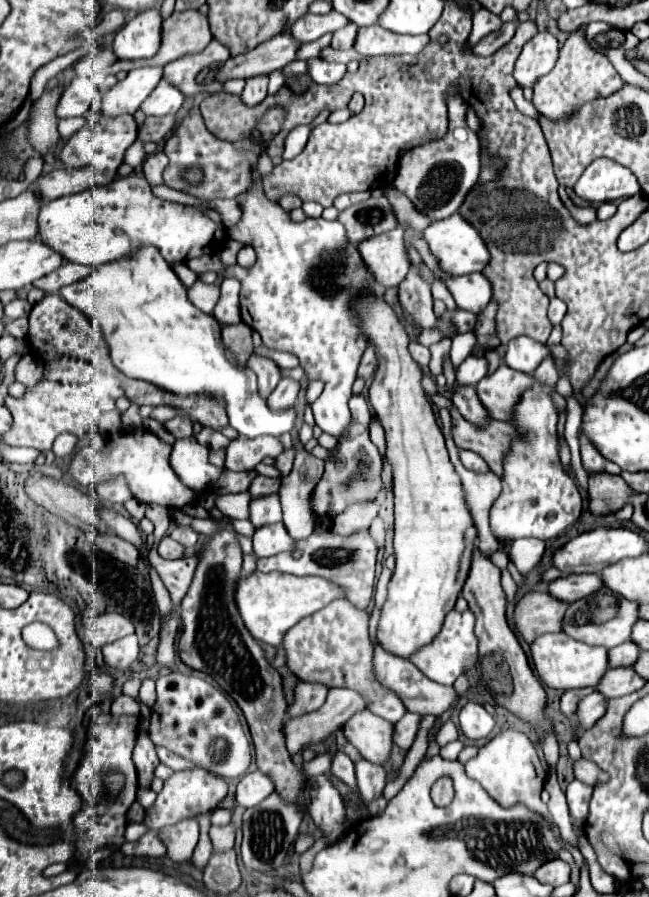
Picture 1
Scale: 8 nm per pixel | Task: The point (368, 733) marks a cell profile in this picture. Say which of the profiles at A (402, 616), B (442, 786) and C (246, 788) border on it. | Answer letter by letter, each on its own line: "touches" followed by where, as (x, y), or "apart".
A: apart
B: apart
C: apart

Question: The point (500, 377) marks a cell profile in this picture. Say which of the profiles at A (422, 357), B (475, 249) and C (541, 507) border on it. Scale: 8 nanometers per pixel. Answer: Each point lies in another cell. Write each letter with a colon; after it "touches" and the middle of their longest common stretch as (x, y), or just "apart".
A: apart
B: apart
C: touches (519, 402)

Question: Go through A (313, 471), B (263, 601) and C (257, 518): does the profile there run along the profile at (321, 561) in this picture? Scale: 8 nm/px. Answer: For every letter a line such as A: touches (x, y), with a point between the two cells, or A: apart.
A: touches (307, 537)
B: touches (305, 575)
C: apart

